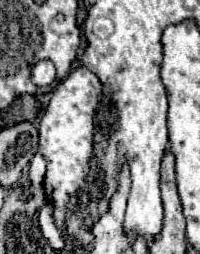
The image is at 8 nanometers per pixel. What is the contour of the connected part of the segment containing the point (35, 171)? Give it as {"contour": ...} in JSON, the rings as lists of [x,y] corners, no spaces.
{"contour":[[[35,153],[33,161],[29,165],[29,179],[33,185],[41,185],[43,177],[45,177],[45,159],[41,153]]]}

